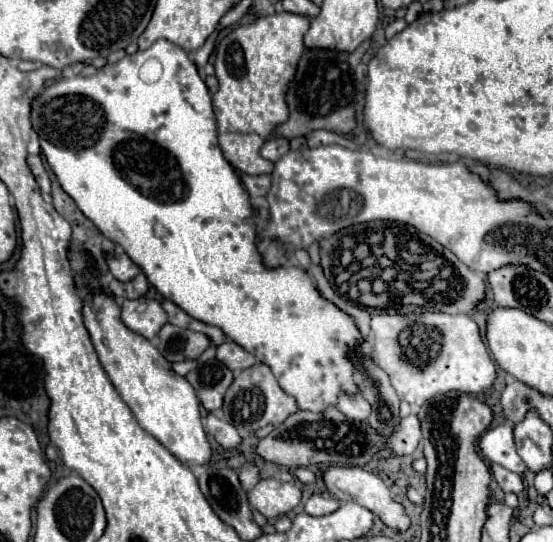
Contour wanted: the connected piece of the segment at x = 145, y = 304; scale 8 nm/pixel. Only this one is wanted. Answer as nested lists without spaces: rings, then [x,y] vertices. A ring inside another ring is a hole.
[[[126,299],[120,303],[120,319],[130,331],[146,337],[148,341],[156,341],[158,331],[166,323],[166,311],[156,299]]]

